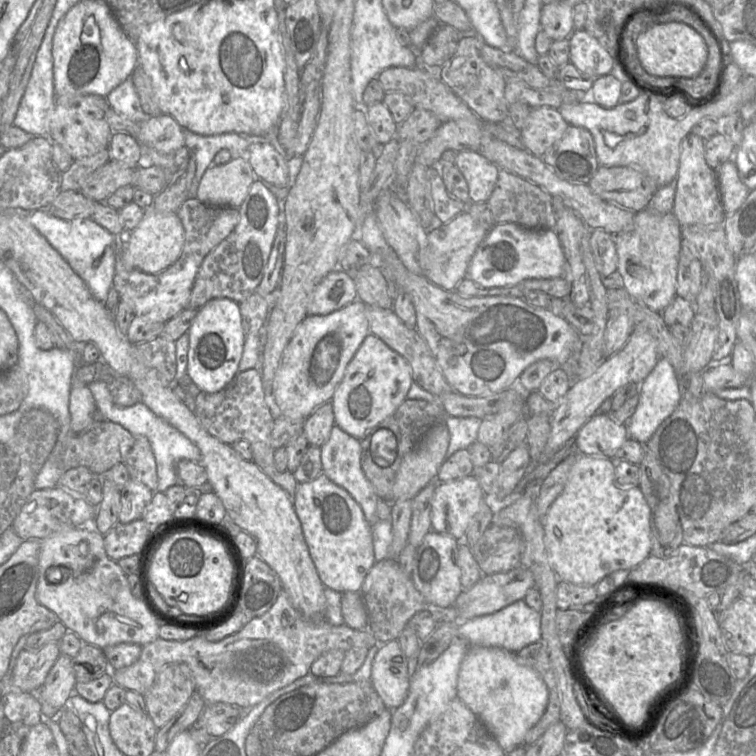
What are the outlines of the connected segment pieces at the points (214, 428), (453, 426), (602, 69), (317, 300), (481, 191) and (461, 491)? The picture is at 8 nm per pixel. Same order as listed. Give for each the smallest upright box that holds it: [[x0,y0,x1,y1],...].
[[195,368,299,499],[442,414,482,460],[568,29,613,77],[307,269,358,316],[456,151,500,203],[431,475,485,541]]

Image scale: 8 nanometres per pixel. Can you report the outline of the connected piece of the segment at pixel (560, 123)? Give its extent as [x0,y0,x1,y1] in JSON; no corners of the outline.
[519,107,569,157]

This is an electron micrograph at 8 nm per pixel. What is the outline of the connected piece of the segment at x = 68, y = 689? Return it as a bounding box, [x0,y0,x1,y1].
[37,654,76,719]

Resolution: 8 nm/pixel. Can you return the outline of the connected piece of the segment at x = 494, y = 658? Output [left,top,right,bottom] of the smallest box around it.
[457,647,548,753]

